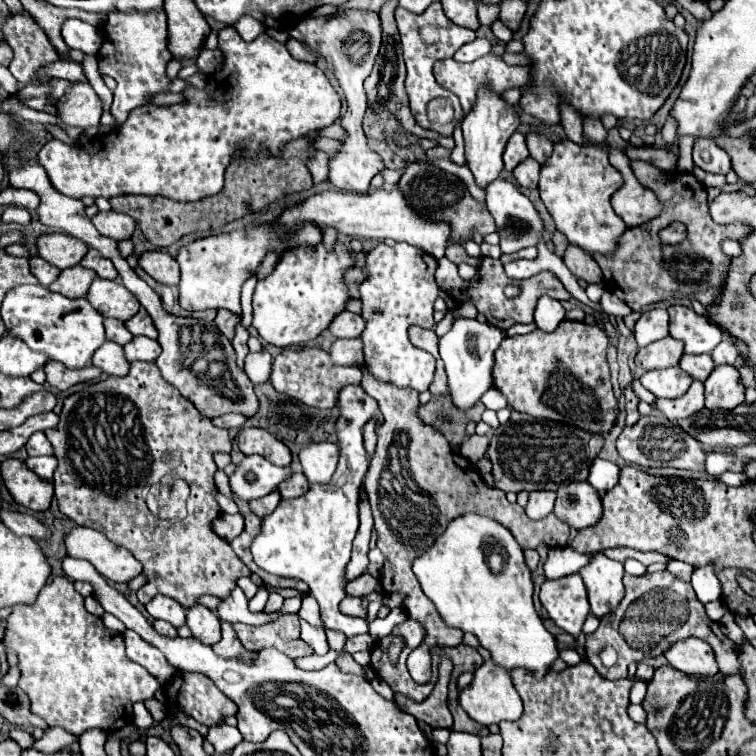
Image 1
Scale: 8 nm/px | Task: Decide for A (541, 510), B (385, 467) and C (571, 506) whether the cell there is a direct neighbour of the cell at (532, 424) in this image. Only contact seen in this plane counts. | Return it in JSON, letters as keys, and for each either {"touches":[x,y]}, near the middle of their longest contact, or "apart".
{"A":{"touches":[542,489]},"B":{"touches":[500,489]},"C":{"touches":[570,483]}}

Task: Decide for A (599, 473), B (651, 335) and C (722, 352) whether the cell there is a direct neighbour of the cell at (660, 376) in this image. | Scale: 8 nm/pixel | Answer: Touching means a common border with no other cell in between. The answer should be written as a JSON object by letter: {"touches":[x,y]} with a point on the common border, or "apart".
{"A":"apart","B":"apart","C":"apart"}

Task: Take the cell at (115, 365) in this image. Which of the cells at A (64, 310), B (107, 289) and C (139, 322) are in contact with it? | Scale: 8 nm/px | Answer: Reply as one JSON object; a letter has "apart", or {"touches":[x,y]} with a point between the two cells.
{"A":{"touches":[95,351]},"B":"apart","C":"apart"}

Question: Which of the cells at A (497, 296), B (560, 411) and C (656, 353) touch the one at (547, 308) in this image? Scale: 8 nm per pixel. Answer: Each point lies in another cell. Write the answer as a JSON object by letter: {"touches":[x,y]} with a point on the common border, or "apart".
{"A":{"touches":[539,298]},"B":{"touches":[553,330]},"C":"apart"}

